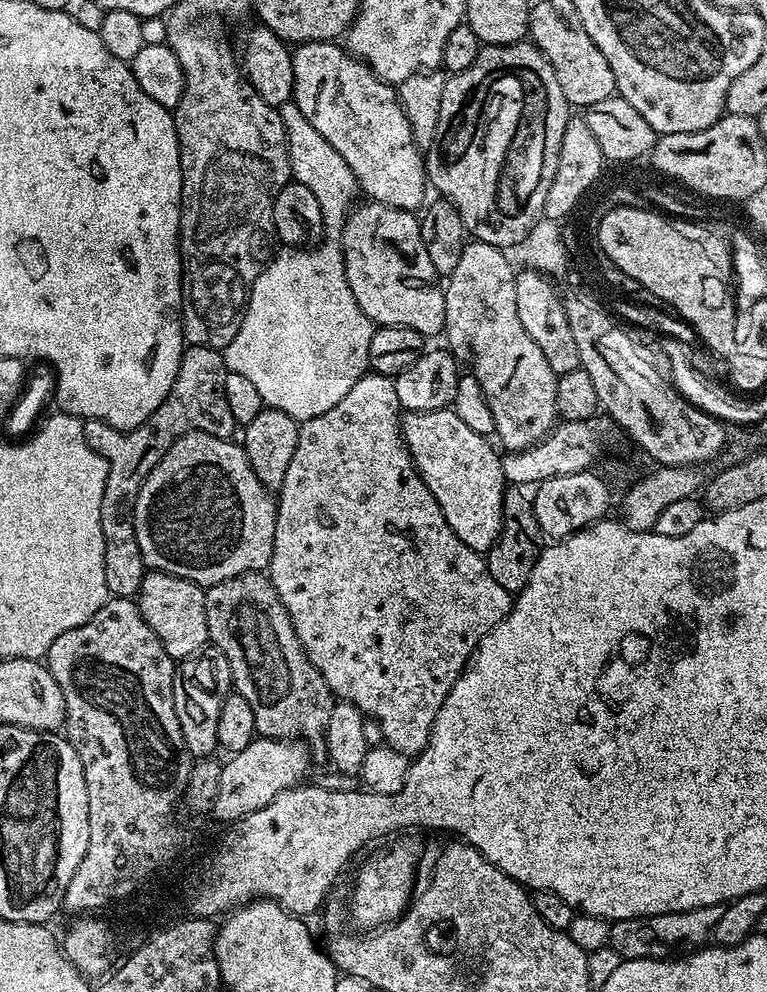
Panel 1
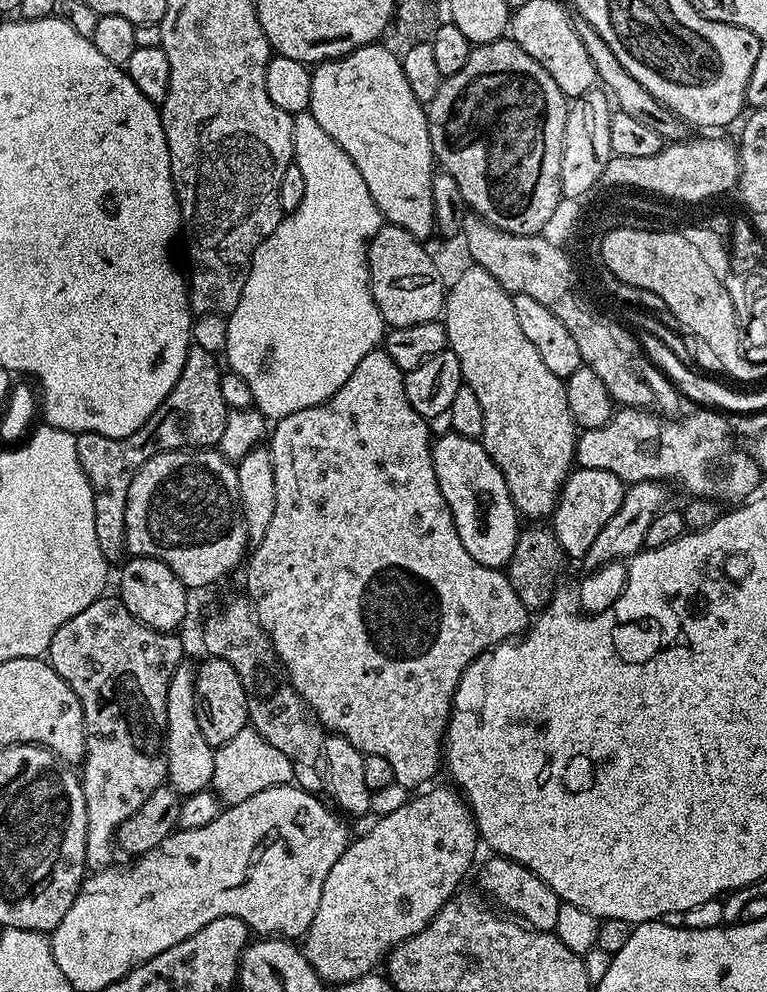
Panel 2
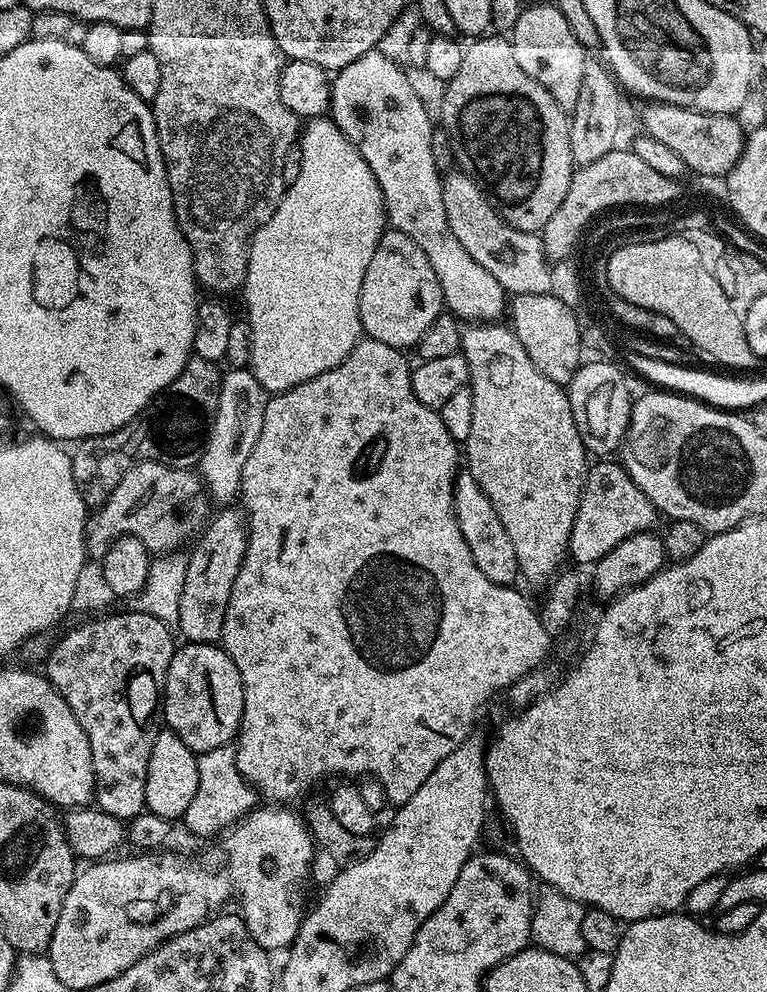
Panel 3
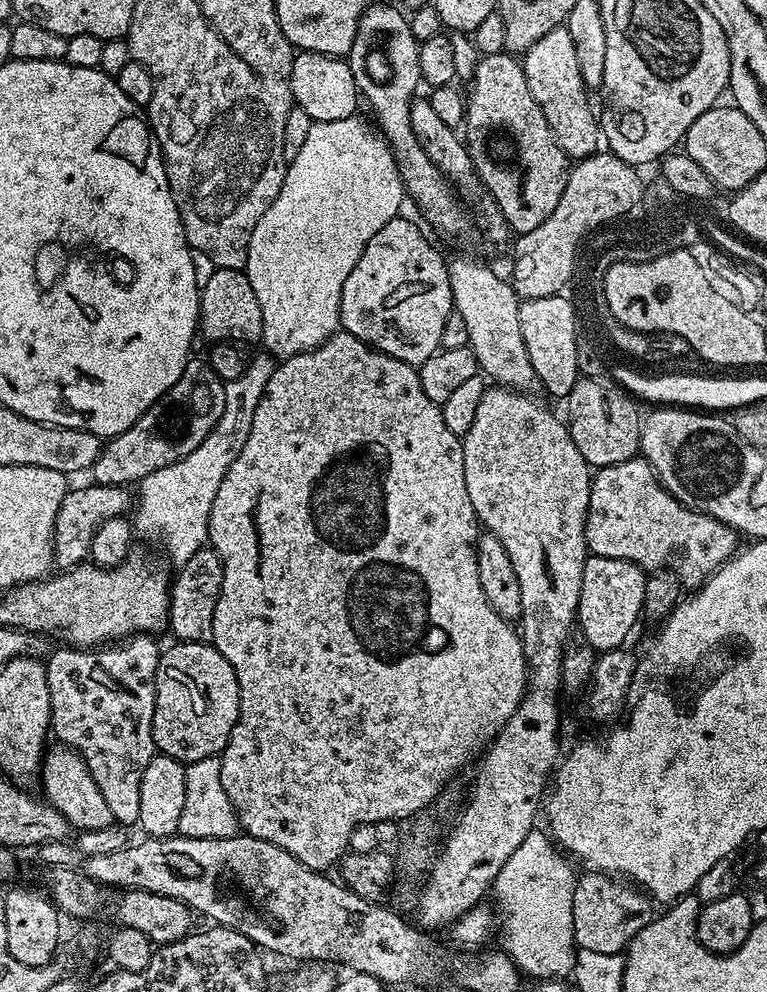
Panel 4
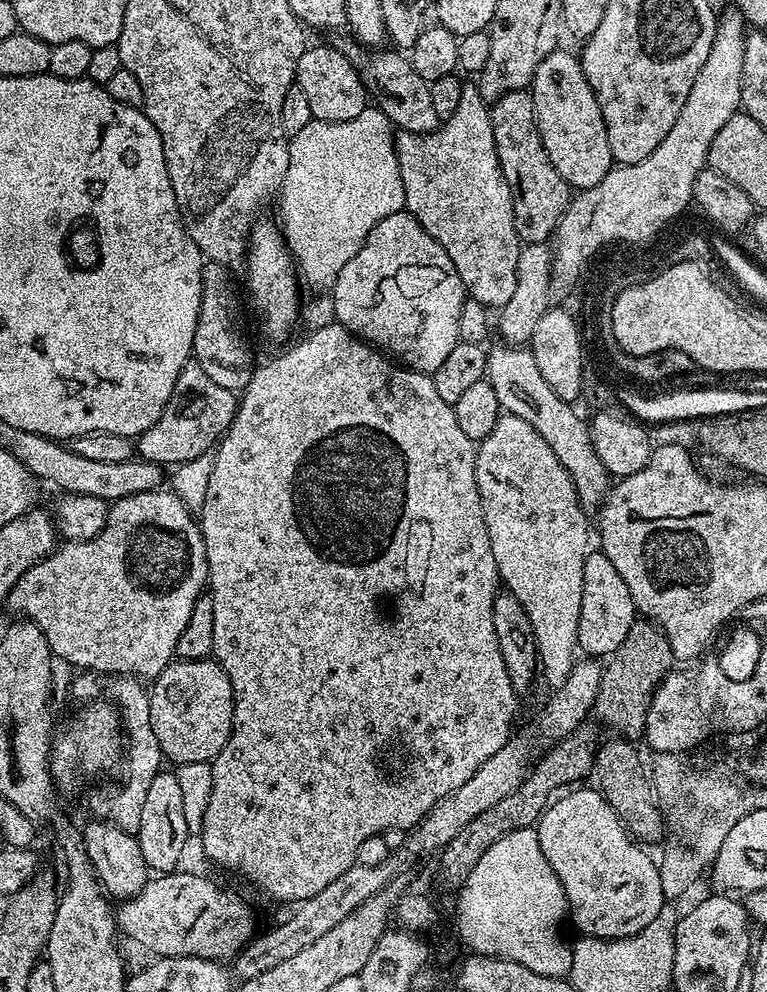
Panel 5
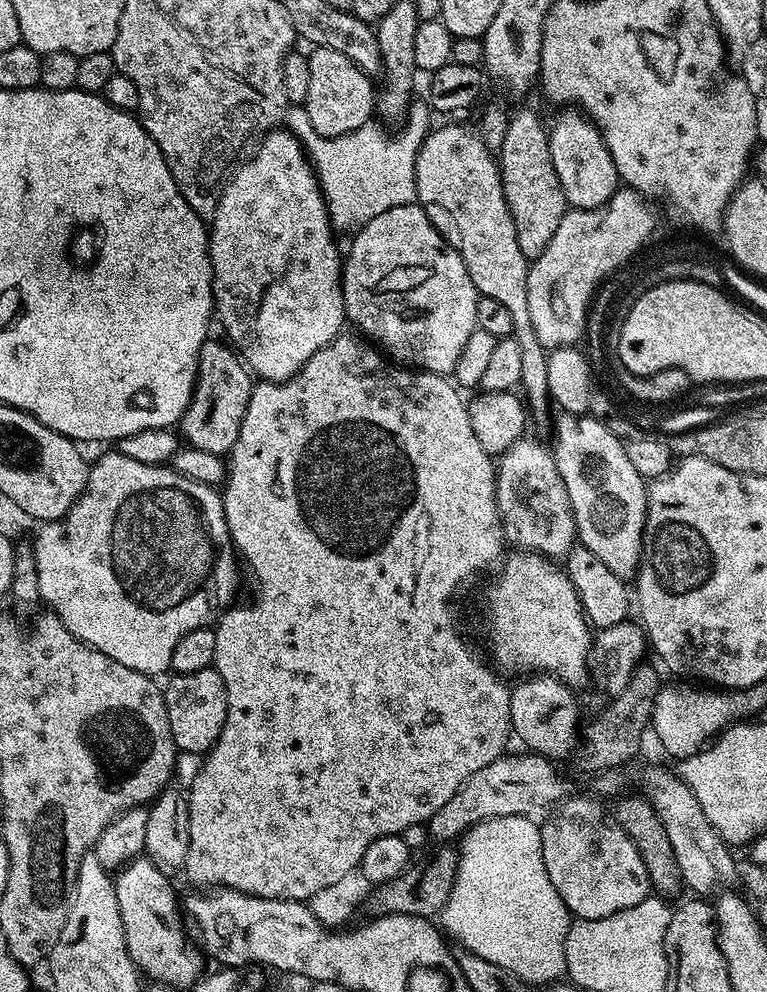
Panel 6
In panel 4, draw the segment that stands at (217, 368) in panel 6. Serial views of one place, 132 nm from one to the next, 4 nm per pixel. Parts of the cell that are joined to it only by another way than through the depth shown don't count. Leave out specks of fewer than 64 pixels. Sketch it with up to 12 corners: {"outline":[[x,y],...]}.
{"outline":[[190,358],[130,430],[101,447],[95,483],[139,485],[202,446],[225,381]]}

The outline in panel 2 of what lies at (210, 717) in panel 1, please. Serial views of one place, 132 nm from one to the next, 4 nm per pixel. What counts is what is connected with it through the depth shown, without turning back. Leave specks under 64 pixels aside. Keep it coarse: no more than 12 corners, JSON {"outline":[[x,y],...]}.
{"outline":[[195,663],[176,665],[166,690],[167,783],[205,791],[214,746],[198,730]]}

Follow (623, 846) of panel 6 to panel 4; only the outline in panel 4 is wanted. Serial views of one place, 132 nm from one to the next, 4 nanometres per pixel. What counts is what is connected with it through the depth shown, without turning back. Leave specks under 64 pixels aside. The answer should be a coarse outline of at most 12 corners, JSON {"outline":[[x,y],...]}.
{"outline":[[585,871],[577,949],[623,953],[654,918],[635,883]]}

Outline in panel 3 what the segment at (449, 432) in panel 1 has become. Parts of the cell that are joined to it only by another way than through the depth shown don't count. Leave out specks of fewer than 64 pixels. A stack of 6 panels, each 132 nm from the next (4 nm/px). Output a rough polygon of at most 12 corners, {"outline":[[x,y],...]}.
{"outline":[[467,470],[454,514],[474,566],[515,585],[518,554],[494,502]]}

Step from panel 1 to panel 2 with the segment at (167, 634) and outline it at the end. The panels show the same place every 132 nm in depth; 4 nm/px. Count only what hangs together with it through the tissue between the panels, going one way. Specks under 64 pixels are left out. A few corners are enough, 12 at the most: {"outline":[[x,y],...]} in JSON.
{"outline":[[158,558],[119,565],[118,599],[156,632],[177,631],[189,589]]}

